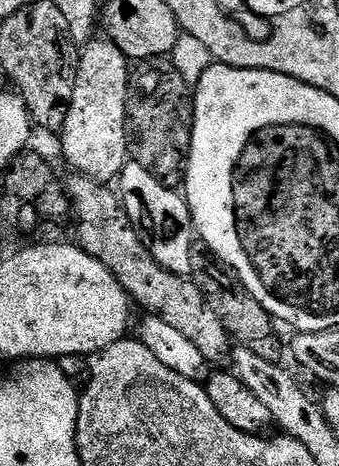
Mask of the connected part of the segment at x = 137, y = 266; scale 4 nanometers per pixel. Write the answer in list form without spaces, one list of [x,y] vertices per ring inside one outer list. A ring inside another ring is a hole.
[[[77,173],[69,177],[70,180],[65,180],[64,190],[70,199],[73,222],[78,222],[77,246],[96,257],[96,261],[100,261],[100,265],[104,265],[104,269],[108,269],[112,277],[116,277],[131,300],[143,307],[141,310],[145,314],[158,315],[168,325],[172,325],[172,329],[184,333],[184,337],[188,337],[188,341],[192,341],[196,349],[200,349],[207,361],[222,359],[225,355],[227,358],[232,340],[220,317],[216,317],[216,313],[212,313],[212,309],[206,304],[202,290],[191,283],[189,278],[171,275],[150,256],[131,225],[121,198],[107,184]]]

